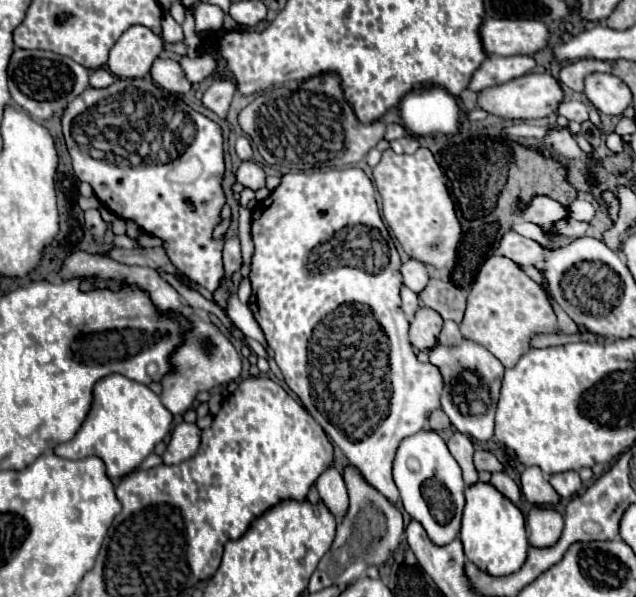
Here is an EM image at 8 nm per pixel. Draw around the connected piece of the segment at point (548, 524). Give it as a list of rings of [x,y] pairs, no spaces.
[[[532,506],[528,512],[528,540],[532,546],[552,546],[564,528],[562,514],[552,506]]]

